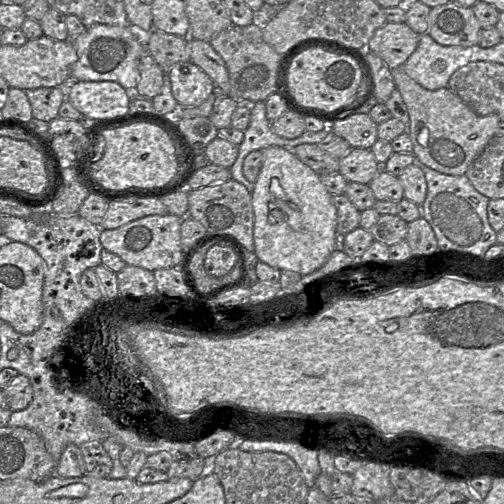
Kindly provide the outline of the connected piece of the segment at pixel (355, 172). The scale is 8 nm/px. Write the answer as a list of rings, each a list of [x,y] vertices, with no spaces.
[[[351,148],[339,161],[339,172],[348,182],[368,184],[381,167],[371,149],[365,148]]]

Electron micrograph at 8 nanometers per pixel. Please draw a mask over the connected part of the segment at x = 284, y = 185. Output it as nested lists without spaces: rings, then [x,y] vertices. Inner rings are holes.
[[[269,146],[254,183],[255,254],[259,261],[301,276],[322,267],[336,250],[337,210],[320,176],[300,161],[291,149]]]

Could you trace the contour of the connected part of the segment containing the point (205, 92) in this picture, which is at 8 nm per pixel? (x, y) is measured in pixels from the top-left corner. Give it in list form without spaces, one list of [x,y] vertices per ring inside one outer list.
[[[191,61],[178,62],[169,71],[172,95],[180,107],[195,107],[214,91],[211,78]]]

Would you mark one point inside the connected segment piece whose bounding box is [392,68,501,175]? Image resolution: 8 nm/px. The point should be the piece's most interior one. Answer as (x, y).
(447, 135)

